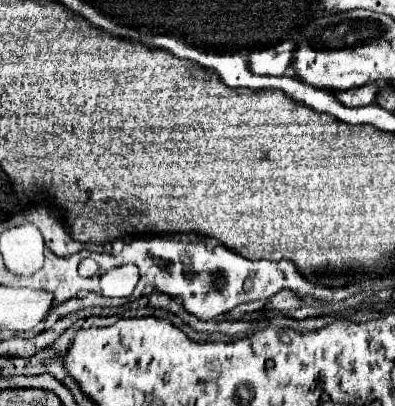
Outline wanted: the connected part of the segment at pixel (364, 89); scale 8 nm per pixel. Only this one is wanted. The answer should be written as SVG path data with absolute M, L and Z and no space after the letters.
M366 84L366 86L360 86L360 88L334 92L334 98L344 106L368 106L368 104L374 102L376 94L378 94L378 86Z

